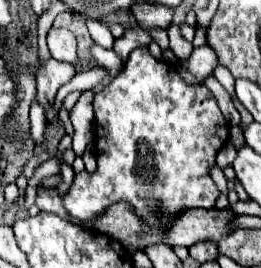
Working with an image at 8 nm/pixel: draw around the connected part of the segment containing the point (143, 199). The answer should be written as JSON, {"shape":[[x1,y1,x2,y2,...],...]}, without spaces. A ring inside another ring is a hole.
{"shape":[[136,48,122,72,94,98,96,114,96,150,98,150,98,170,94,174,80,172,74,178,72,188,64,196,64,206,68,214,80,220,90,220,100,216,110,204,126,200,134,210,148,220,154,228,152,236,132,236,126,246,144,250,150,244,160,244,160,232,170,224,170,220,184,208,214,208,218,198,218,188,212,182,208,168,216,162,218,150,228,142,228,122,222,116,214,94,204,84,186,84,176,66,170,62,156,60,150,50]]}

